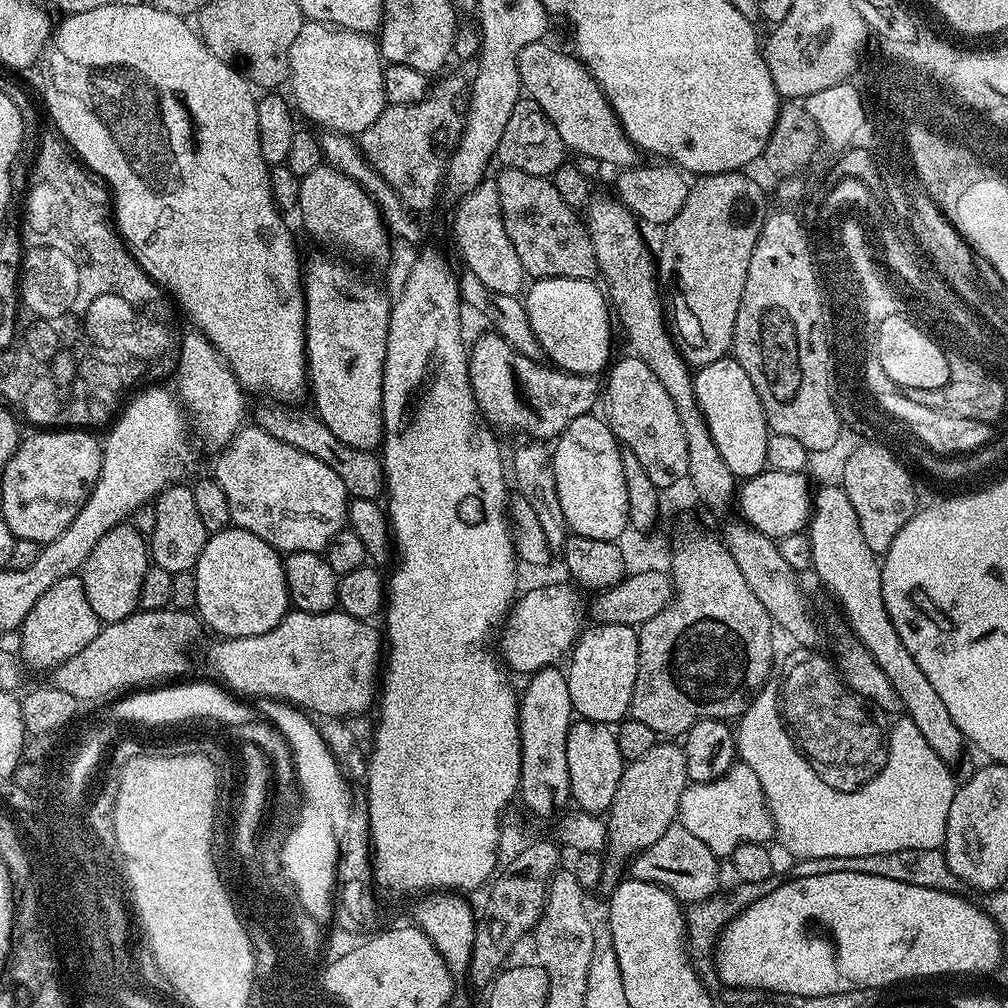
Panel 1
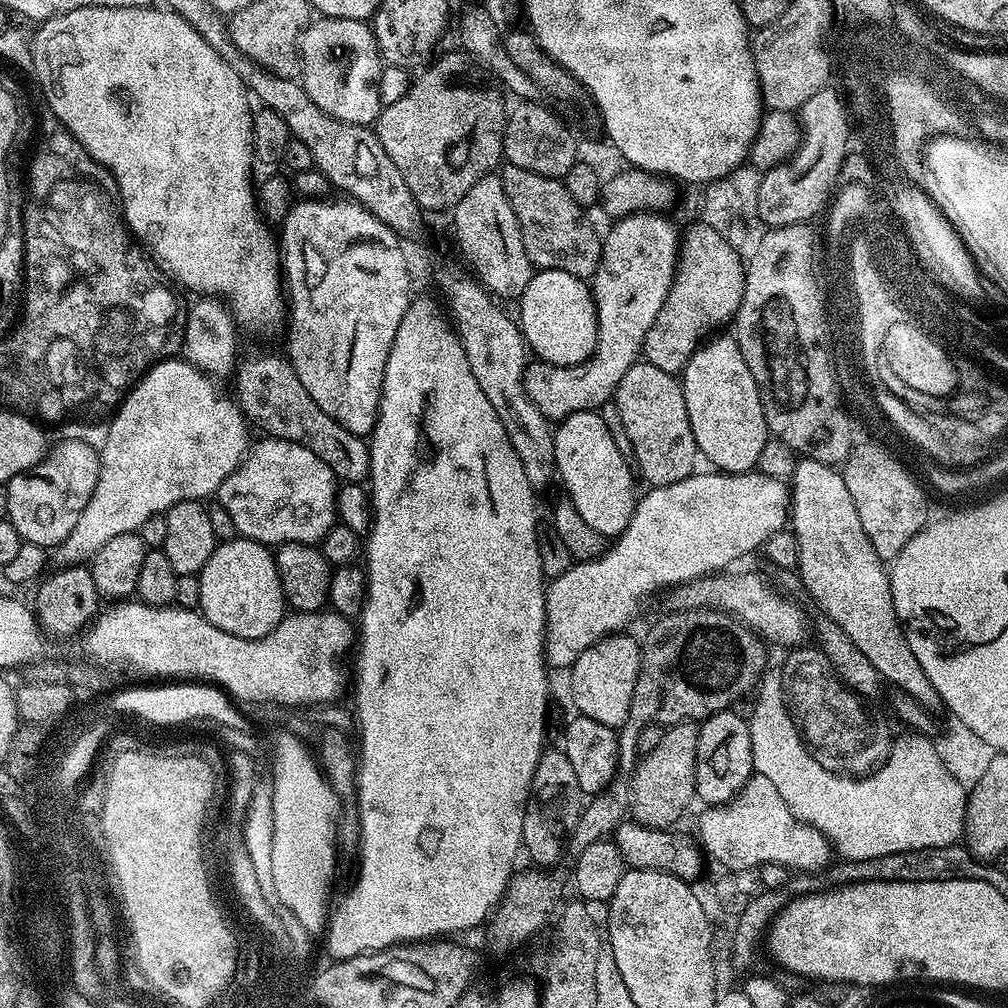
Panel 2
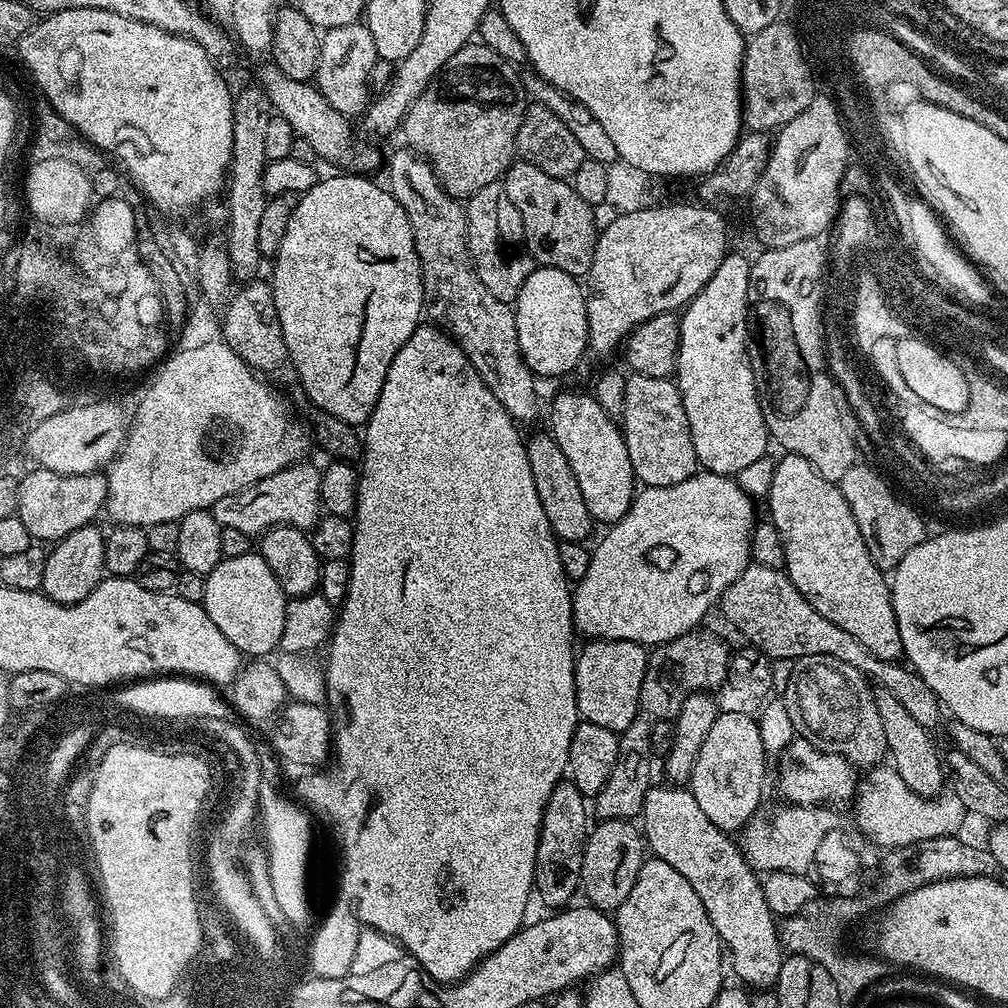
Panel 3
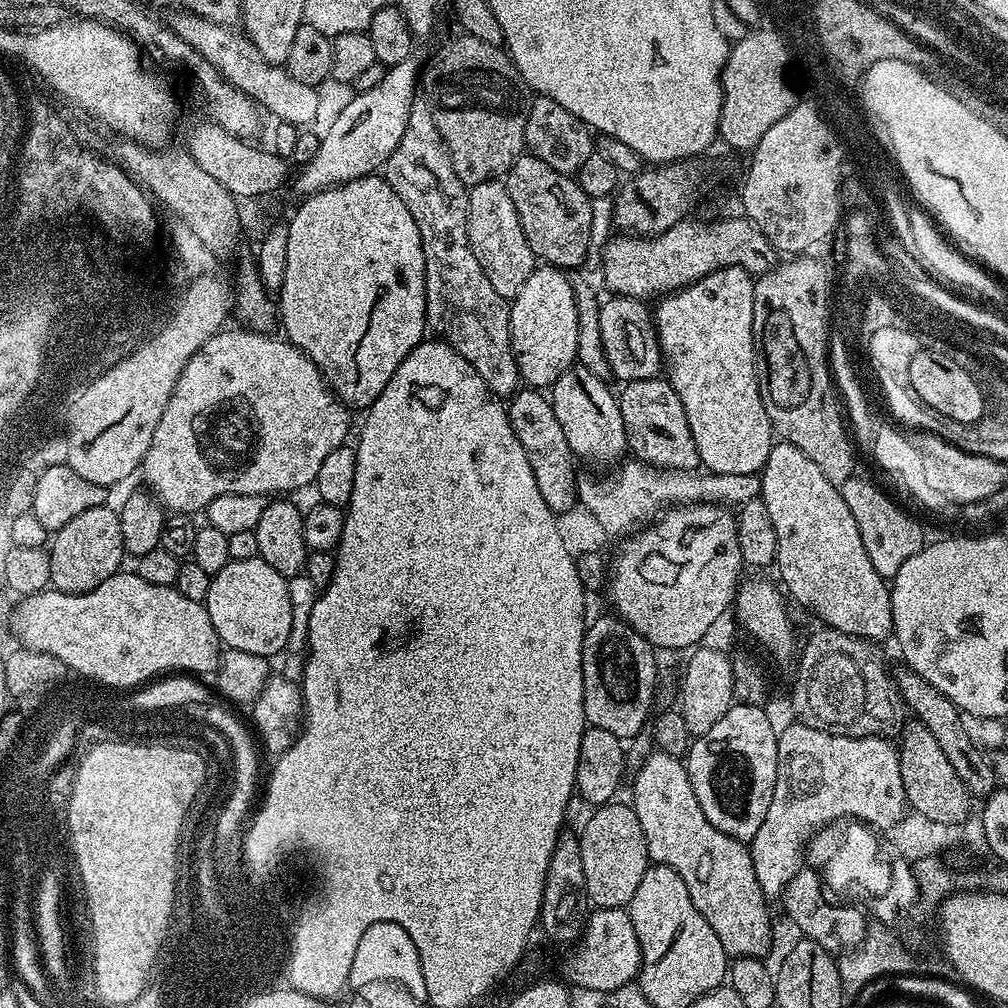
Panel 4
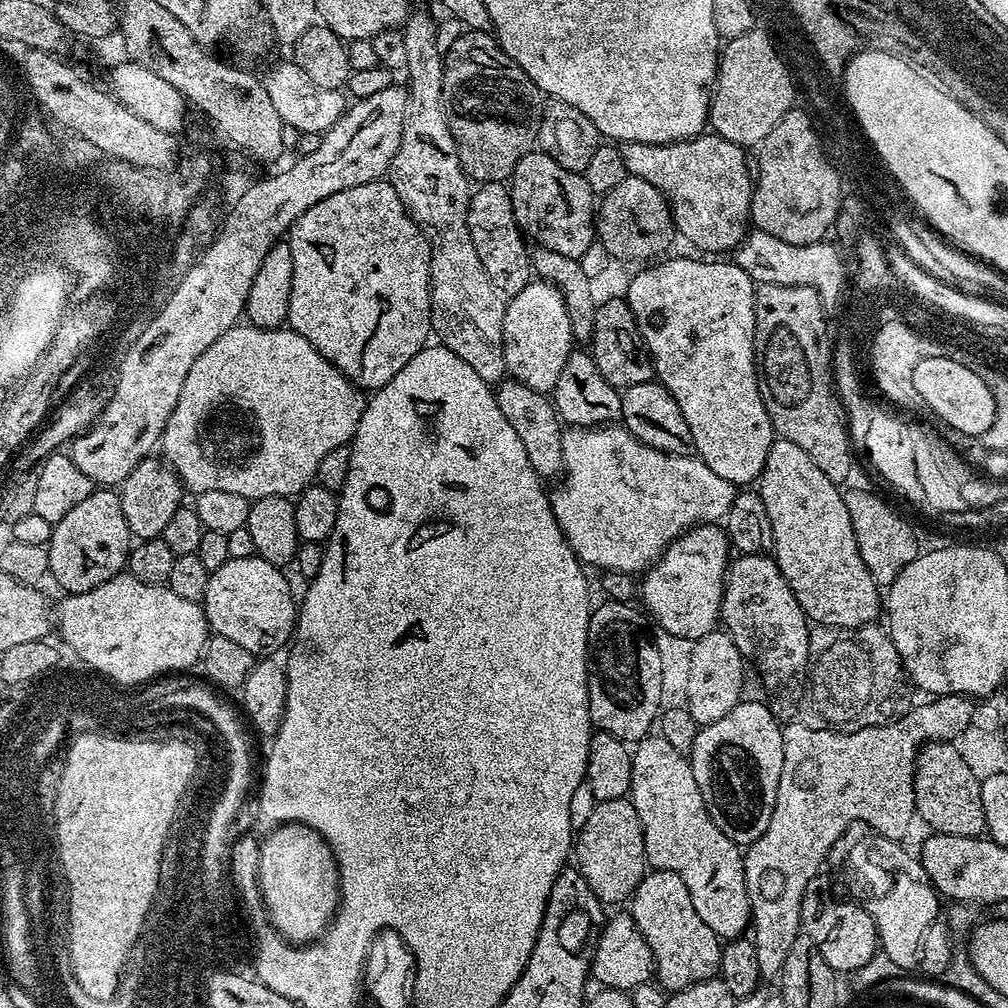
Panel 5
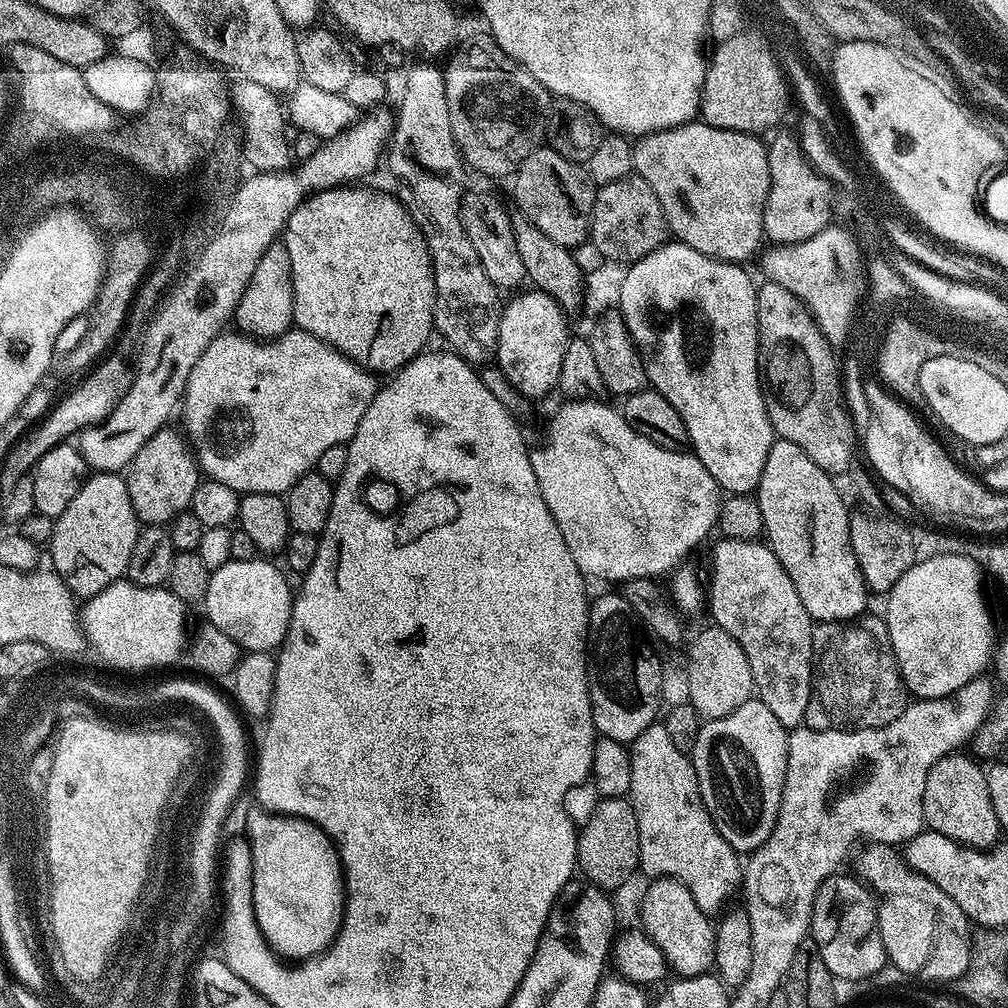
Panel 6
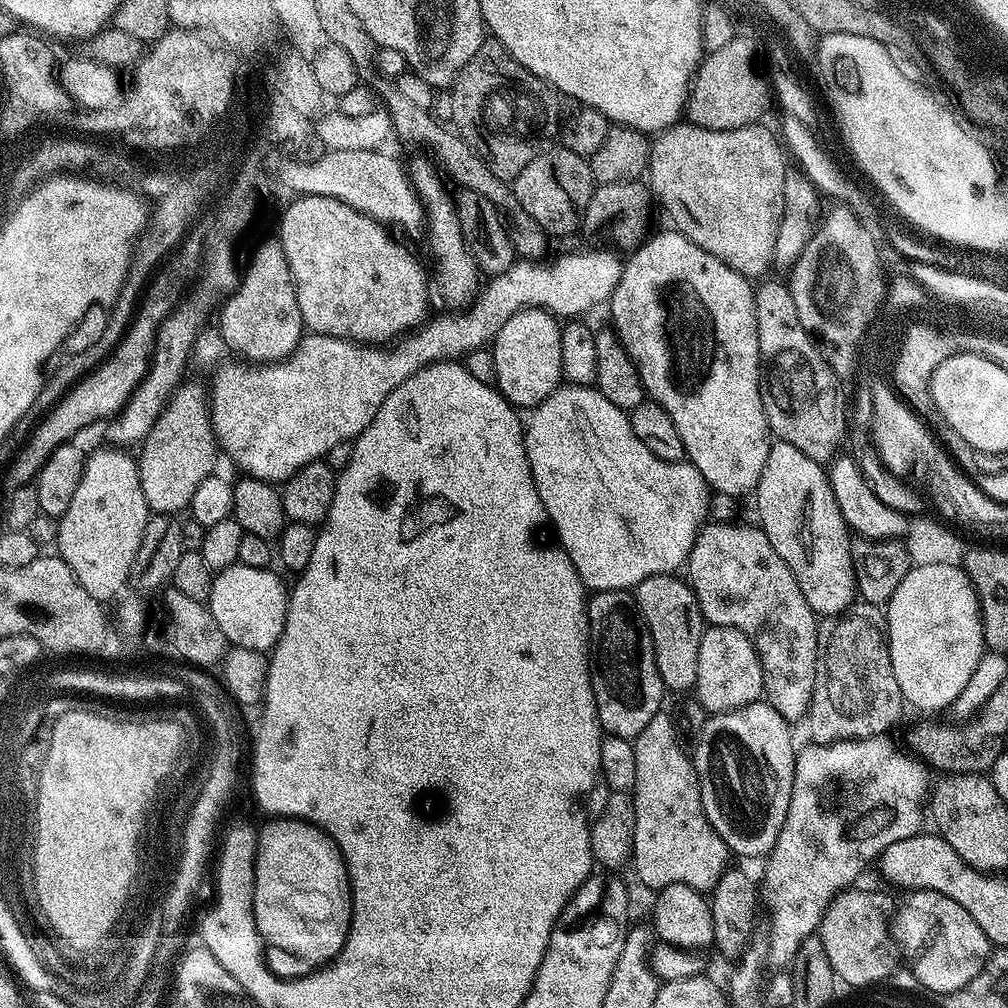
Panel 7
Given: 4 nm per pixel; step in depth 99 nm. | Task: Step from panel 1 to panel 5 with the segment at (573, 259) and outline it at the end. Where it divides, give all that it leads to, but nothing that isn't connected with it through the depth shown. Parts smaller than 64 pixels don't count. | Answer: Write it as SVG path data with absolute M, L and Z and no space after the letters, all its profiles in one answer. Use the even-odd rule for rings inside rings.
M533 150L521 158L518 166L514 166L510 191L514 218L520 231L533 245L580 261L586 249L597 243L598 204L583 174L566 170L545 152Z

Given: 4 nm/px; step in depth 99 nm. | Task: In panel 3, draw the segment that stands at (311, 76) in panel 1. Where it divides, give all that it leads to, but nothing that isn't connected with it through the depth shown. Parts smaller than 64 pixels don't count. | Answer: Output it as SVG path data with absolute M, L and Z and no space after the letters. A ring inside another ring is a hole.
M357 22L329 28L323 33L318 54L318 66L314 83L320 93L343 116L356 118L363 113L370 103L370 81L372 67L376 65L378 57L374 50L374 38L370 38L367 24Z

